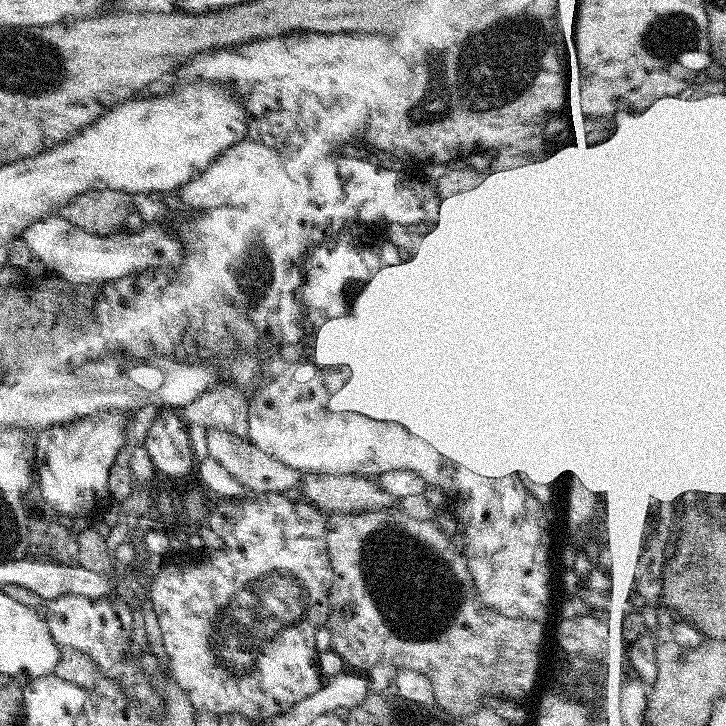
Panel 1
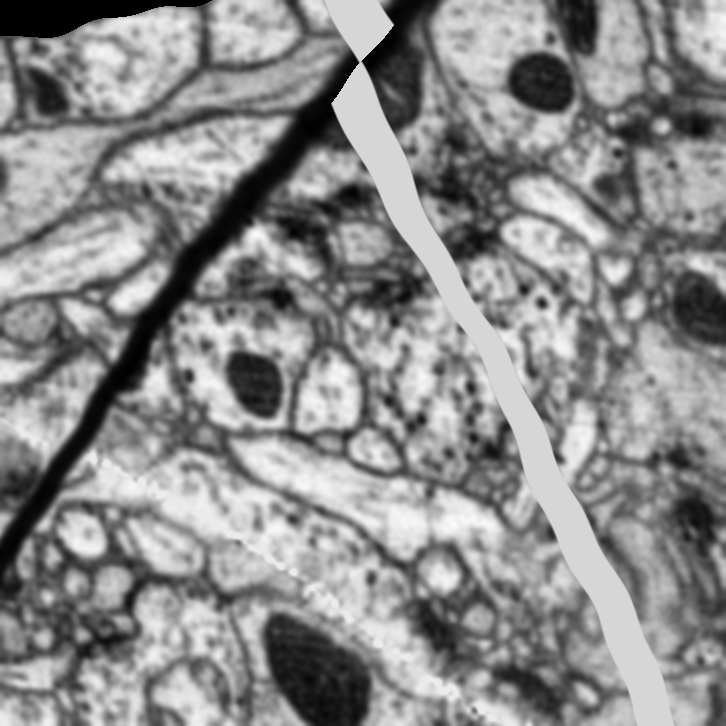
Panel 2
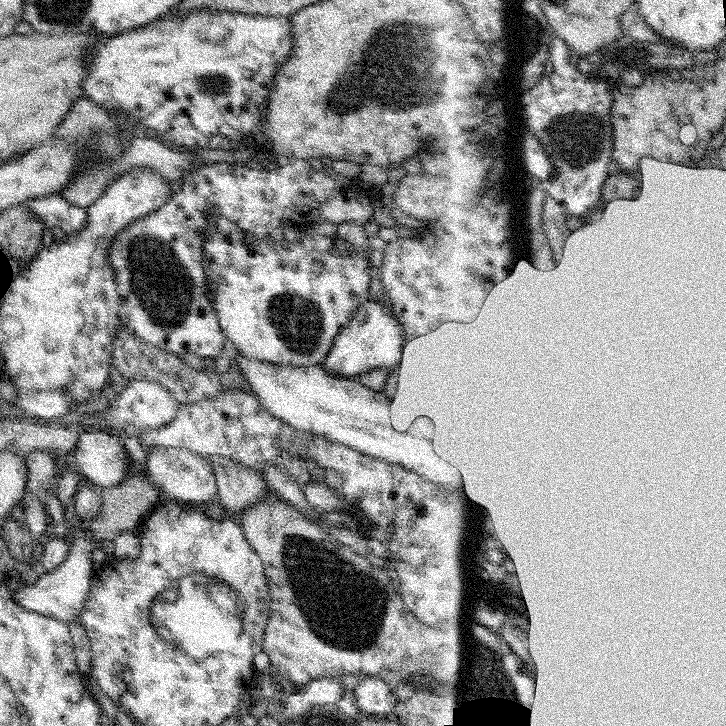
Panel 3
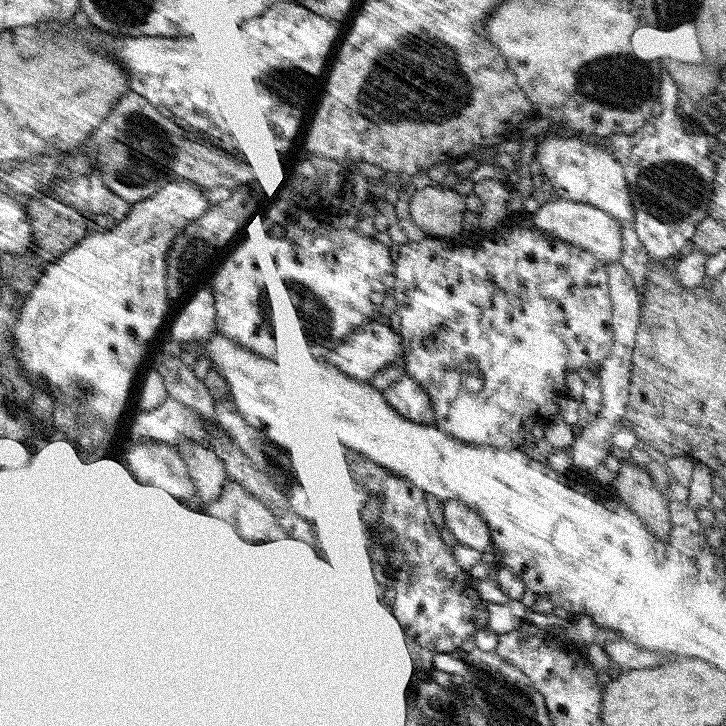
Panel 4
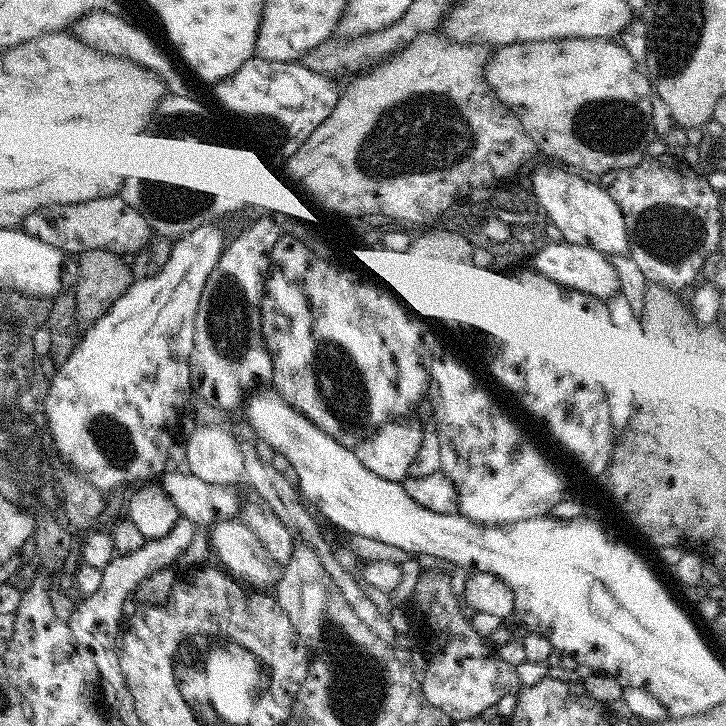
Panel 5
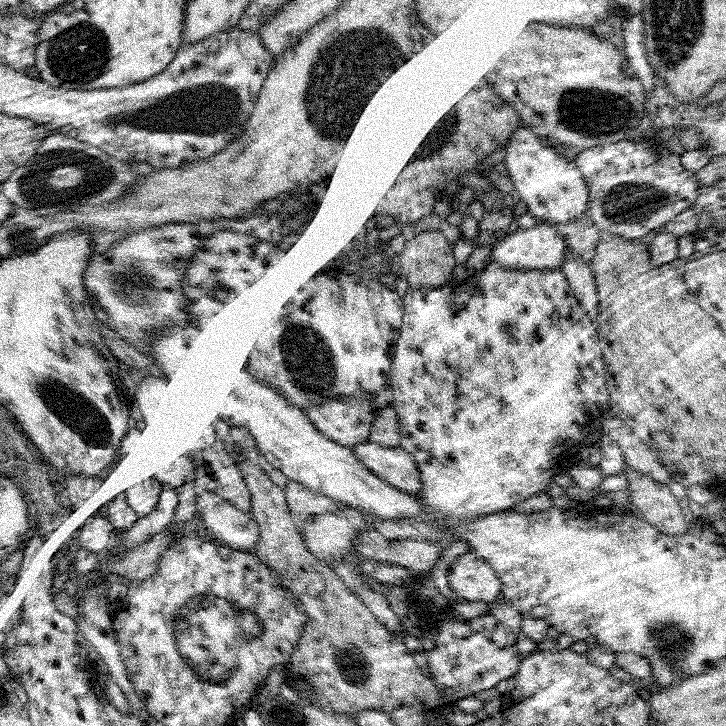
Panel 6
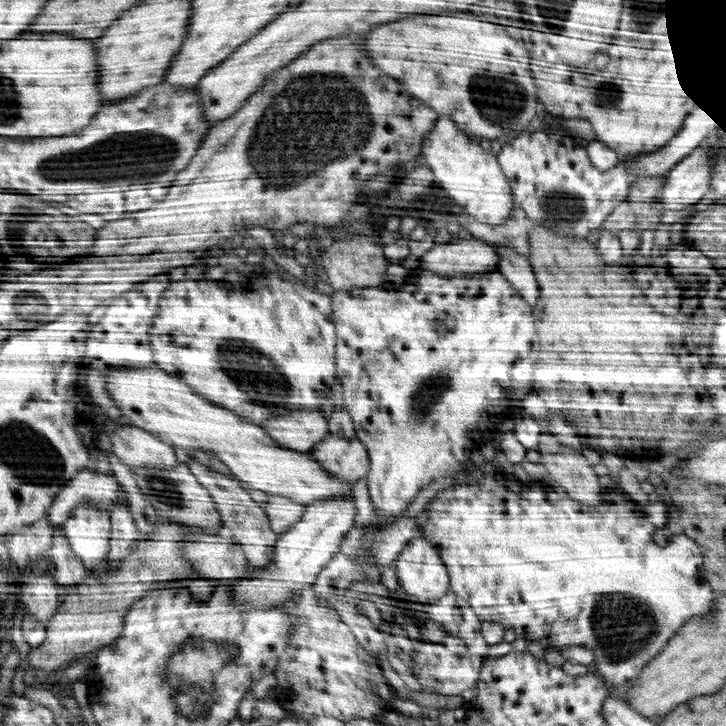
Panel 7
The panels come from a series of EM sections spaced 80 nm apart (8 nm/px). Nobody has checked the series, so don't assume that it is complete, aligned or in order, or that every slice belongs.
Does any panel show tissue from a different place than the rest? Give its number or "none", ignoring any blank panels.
none

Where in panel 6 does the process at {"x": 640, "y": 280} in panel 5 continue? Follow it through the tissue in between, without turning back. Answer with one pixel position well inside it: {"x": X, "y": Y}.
{"x": 582, "y": 237}

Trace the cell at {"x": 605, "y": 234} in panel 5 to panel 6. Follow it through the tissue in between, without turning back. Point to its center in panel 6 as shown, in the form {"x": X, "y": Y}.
{"x": 551, "y": 184}

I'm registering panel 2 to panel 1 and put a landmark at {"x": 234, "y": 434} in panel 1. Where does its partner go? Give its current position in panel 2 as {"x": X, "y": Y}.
{"x": 148, "y": 508}

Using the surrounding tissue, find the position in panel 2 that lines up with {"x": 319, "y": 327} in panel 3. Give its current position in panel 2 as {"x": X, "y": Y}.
{"x": 274, "y": 386}

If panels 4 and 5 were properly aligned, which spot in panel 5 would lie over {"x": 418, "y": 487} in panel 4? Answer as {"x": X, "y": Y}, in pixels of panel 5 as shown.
{"x": 446, "y": 567}

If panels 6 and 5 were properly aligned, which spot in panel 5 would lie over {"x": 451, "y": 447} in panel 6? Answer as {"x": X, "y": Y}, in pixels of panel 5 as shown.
{"x": 486, "y": 464}

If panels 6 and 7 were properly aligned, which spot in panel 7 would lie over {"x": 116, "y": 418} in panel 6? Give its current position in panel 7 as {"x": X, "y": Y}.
{"x": 70, "y": 455}

